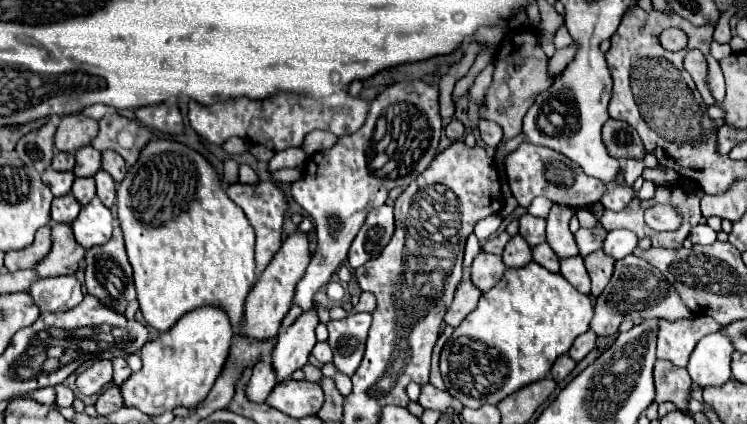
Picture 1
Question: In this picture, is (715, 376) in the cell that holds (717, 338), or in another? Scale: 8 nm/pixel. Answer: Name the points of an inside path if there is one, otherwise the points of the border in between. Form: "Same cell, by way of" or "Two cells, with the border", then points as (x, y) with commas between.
Same cell, by way of (719, 357)

